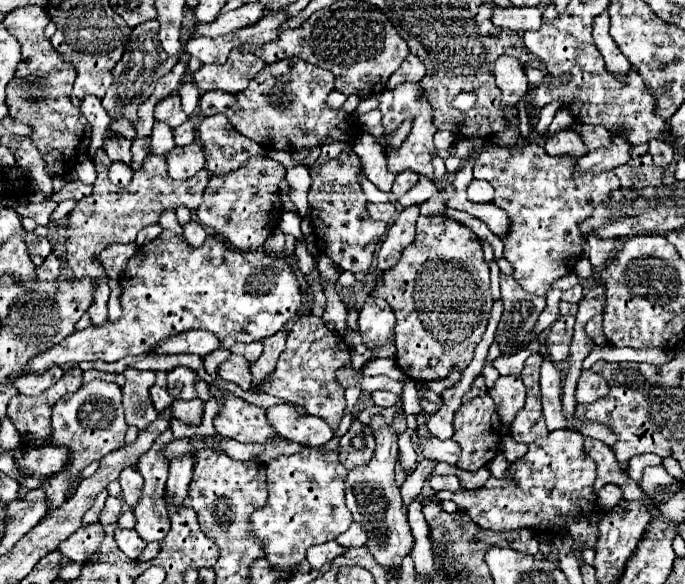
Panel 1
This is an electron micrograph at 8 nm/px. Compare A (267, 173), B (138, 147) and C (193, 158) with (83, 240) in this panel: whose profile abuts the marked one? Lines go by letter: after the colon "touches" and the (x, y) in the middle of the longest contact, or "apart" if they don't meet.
A: touches (203, 193)
B: touches (141, 162)
C: touches (178, 179)

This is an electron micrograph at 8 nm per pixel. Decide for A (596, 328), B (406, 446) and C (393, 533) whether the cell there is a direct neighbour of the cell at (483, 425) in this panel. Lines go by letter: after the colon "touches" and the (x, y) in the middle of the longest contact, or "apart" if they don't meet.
A: apart
B: apart
C: apart

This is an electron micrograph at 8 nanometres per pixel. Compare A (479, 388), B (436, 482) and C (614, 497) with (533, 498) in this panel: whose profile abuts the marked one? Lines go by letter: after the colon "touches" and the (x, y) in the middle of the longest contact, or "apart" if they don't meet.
A: apart
B: touches (450, 491)
C: touches (598, 503)

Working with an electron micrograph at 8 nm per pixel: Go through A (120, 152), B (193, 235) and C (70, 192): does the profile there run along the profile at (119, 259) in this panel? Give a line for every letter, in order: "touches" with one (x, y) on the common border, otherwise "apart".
A: apart
B: apart
C: apart

